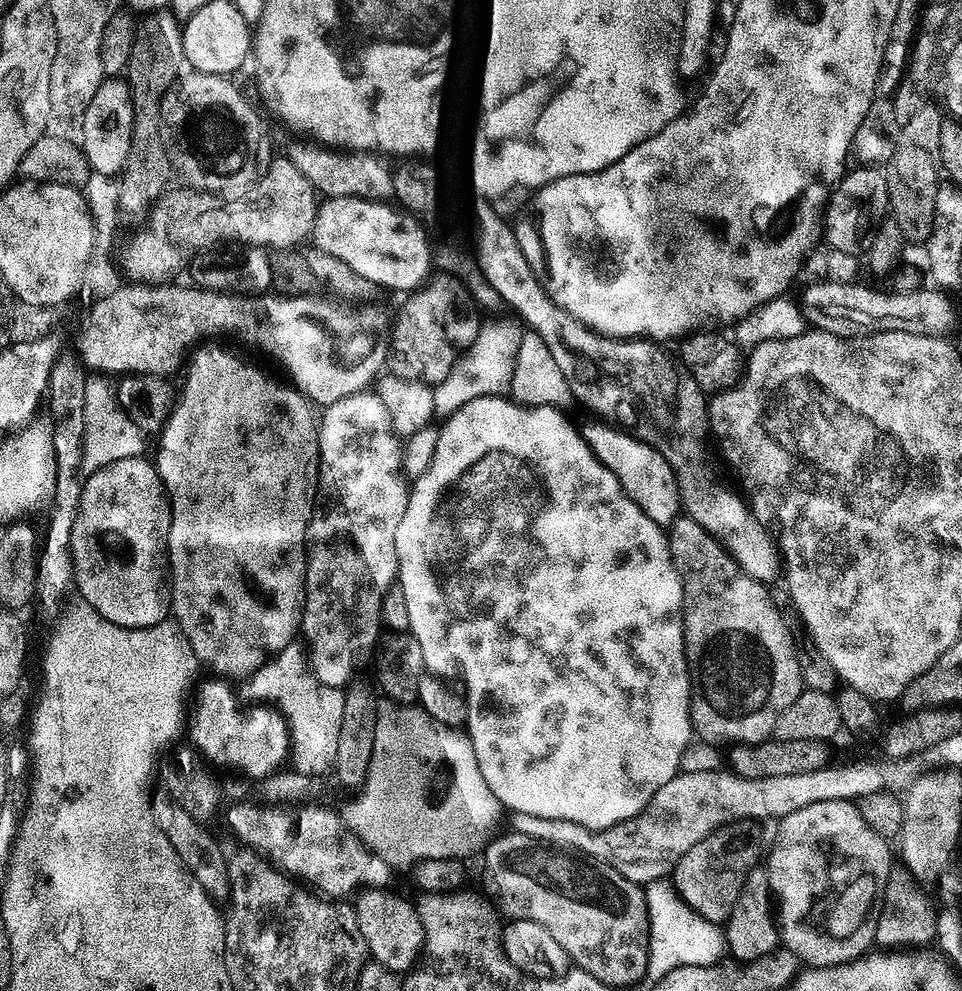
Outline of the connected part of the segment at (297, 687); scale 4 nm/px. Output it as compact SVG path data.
M286 647L271 657L267 664L260 667L259 672L252 673L239 685L241 688L238 688L238 692L241 697L249 696L252 699L249 701L274 707L279 712L285 723L288 758L290 762L292 760L291 767L302 775L321 778L320 776L326 773L329 775L335 769L335 755L338 754L339 731L345 702L344 691L341 688L321 685L320 680L309 669L307 657L303 653L292 654L292 651L291 647Z

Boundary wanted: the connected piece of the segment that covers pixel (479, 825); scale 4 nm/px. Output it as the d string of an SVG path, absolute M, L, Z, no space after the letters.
M384 703L376 713L374 746L363 785L355 793L357 796L342 808L348 831L363 841L364 847L381 865L392 860L388 866L392 870L411 869L421 860L454 860L465 858L471 852L479 853L489 839L488 831L500 820L502 806L486 786L486 778L482 778L467 731L441 726L431 714L411 703Z

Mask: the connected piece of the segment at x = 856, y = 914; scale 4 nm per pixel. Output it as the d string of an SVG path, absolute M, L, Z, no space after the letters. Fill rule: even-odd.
M850 800L814 802L814 806L802 806L802 810L794 810L794 814L779 821L777 828L780 829L776 832L776 841L766 852L766 871L780 944L795 954L801 965L810 968L845 964L865 955L876 938L884 887L894 866L894 852L888 849L891 848L889 841L866 826L866 818L862 818L859 807Z

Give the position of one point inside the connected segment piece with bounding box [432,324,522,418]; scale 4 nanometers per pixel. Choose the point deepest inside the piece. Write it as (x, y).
(486, 368)

